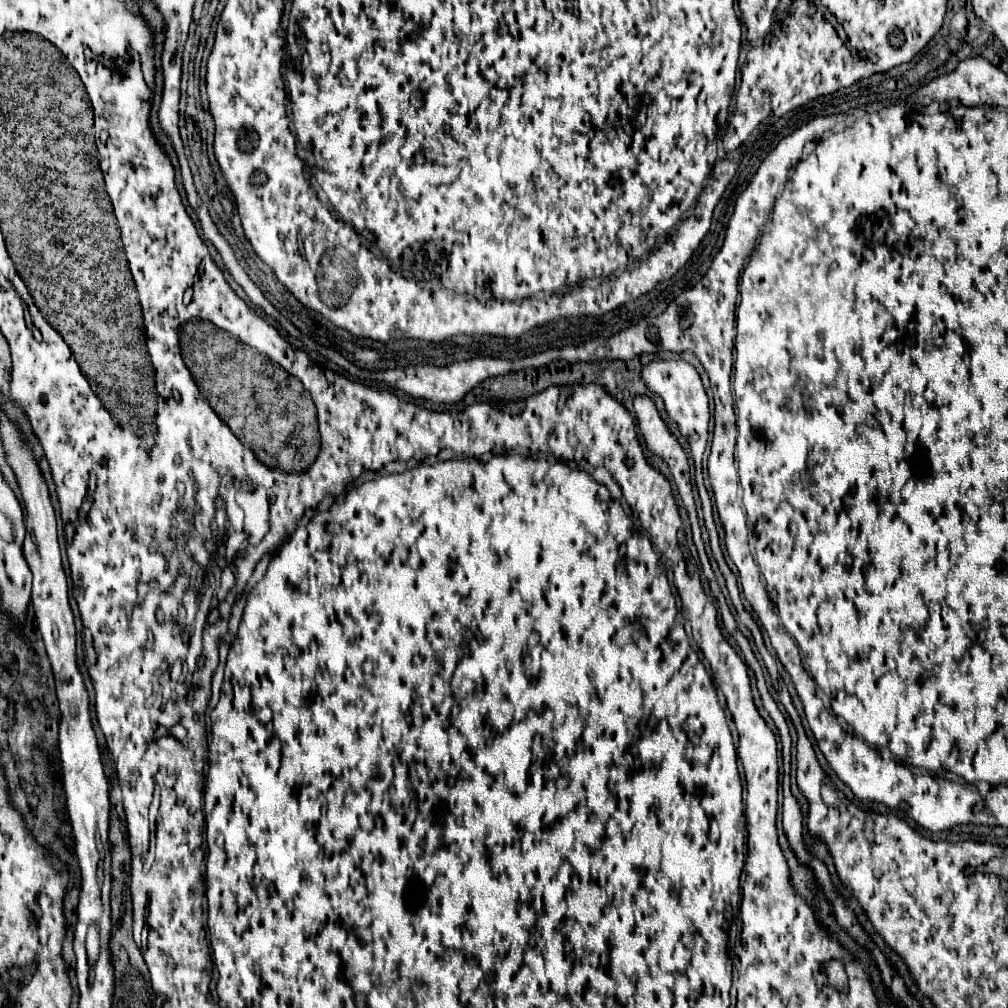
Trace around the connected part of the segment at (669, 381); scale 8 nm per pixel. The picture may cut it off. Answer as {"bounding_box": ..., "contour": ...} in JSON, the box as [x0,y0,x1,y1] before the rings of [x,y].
{"bounding_box":[641,359,779,679],"contour":[[[665,359],[665,361],[651,361],[649,365],[643,367],[641,371],[641,381],[645,383],[645,387],[649,389],[649,393],[657,393],[663,403],[665,403],[665,409],[667,409],[667,415],[669,419],[677,425],[679,433],[687,439],[689,447],[691,447],[691,455],[693,455],[693,461],[695,461],[695,471],[697,471],[697,477],[695,477],[695,483],[697,483],[697,491],[699,491],[699,497],[701,497],[701,503],[703,503],[703,515],[705,515],[705,527],[707,527],[707,533],[709,533],[709,541],[711,541],[711,551],[713,551],[713,557],[727,581],[727,589],[729,589],[729,597],[737,609],[737,615],[741,619],[741,623],[751,631],[753,635],[753,641],[757,645],[757,651],[761,653],[763,657],[763,663],[769,671],[769,677],[771,679],[779,679],[779,671],[777,671],[777,663],[775,659],[771,657],[771,653],[767,651],[765,643],[763,643],[763,635],[757,627],[757,623],[753,621],[753,617],[745,611],[741,599],[739,599],[739,589],[737,589],[737,581],[733,577],[733,573],[729,571],[725,559],[723,559],[723,553],[721,553],[721,547],[719,547],[719,535],[717,535],[717,529],[715,529],[715,523],[713,523],[713,515],[711,515],[711,501],[709,501],[709,495],[704,484],[702,459],[705,453],[705,445],[707,445],[707,429],[709,429],[709,407],[707,407],[707,395],[705,395],[705,389],[703,389],[703,383],[701,383],[701,377],[699,373],[695,371],[693,365],[685,363],[685,361],[679,361],[679,359]]]}

